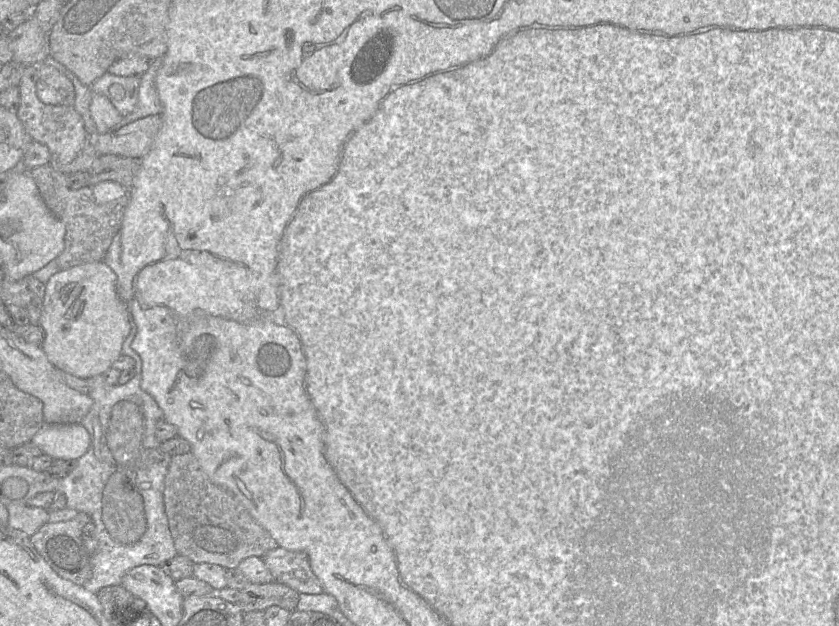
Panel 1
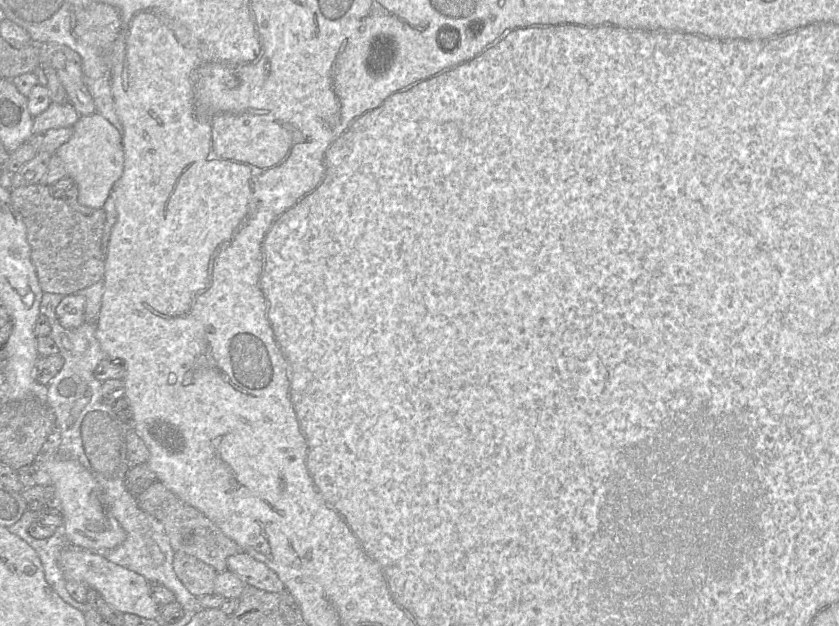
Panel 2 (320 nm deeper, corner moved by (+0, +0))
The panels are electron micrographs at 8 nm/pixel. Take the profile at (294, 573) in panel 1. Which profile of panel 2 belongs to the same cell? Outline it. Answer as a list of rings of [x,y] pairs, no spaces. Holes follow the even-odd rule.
[[[244,551],[228,557],[227,570],[236,574],[249,586],[269,592],[285,590],[285,585],[272,569]]]

